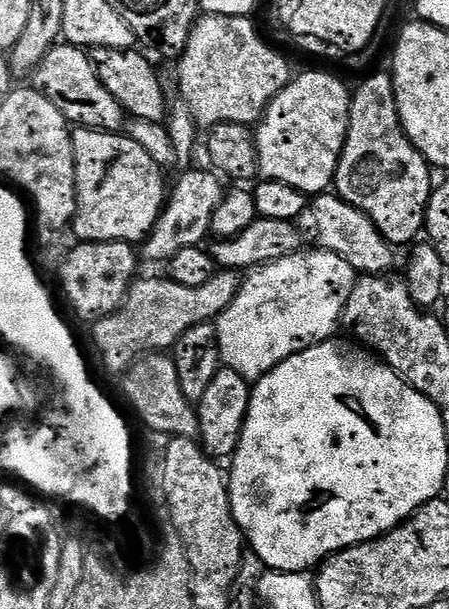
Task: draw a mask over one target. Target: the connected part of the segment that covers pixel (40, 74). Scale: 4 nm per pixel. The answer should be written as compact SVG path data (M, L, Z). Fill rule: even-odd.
M53 46L35 68L32 86L48 100L52 100L52 104L56 104L56 108L60 108L60 112L66 117L67 123L75 127L118 132L127 125L126 111L116 100L116 96L112 96L112 92L108 92L108 88L100 84L100 76L96 76L96 68L90 61L90 55L81 46Z

